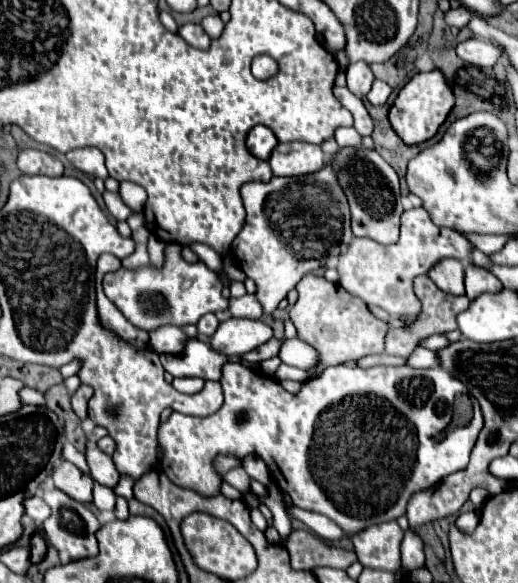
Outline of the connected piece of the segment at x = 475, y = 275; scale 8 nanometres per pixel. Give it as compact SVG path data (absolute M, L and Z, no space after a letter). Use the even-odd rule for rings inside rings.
M466 267L466 297L472 301L478 295L492 291L498 293L502 289L502 283L498 277L488 273L486 269L480 267Z

